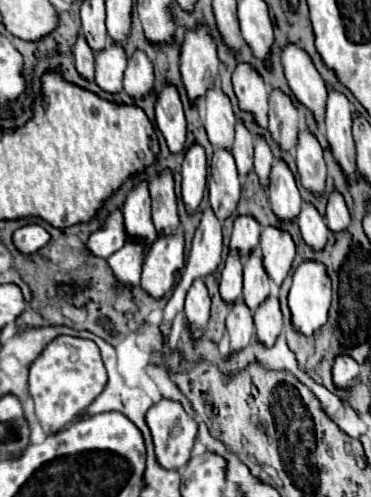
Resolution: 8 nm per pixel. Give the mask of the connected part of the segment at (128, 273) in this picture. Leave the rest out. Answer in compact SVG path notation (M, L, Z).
M128 242L124 244L122 250L114 252L108 258L108 264L112 268L112 272L116 274L116 278L120 278L120 282L128 282L128 286L138 286L140 284L140 270L142 270L142 246L136 242Z

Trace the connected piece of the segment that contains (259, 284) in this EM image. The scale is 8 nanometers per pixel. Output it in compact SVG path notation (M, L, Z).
M252 252L244 262L244 304L256 312L256 306L270 296L270 278L262 266L262 258L258 252Z

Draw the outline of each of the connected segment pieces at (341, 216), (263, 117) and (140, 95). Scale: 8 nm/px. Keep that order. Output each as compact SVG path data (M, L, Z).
M332 194L328 198L328 208L326 208L326 226L330 232L338 234L340 230L346 230L350 226L350 214L344 204L344 198L340 194Z
M238 64L232 82L240 110L250 112L260 128L268 128L268 90L260 74L248 64Z
M136 50L132 58L128 58L128 66L124 72L124 90L134 100L144 100L154 90L154 70L148 62L146 54Z

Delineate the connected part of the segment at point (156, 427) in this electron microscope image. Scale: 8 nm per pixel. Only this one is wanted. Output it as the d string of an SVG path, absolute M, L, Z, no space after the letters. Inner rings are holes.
M160 400L146 414L146 424L152 434L154 454L160 466L166 470L184 468L190 460L192 444L198 432L198 424L188 416L178 402ZM172 426L178 426L178 434L172 436Z

